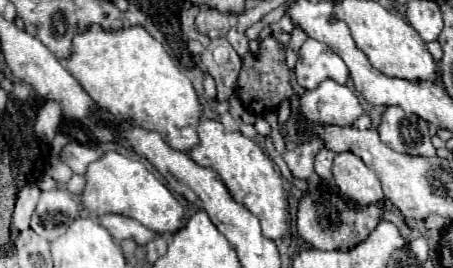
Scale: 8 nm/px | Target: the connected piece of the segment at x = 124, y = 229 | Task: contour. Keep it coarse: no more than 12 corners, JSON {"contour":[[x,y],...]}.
{"contour":[[104,214],[98,222],[116,238],[148,244],[156,232],[140,222]]}

